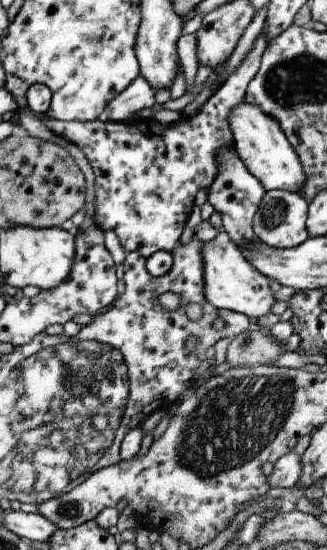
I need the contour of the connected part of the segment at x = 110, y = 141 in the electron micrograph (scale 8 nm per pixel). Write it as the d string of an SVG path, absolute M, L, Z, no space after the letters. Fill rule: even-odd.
M261 32L257 38L255 38L255 44L253 44L253 48L249 50L249 54L243 58L243 62L233 70L233 73L220 84L220 87L214 92L214 94L209 98L208 102L205 102L201 108L199 108L199 112L195 114L195 116L191 116L191 118L181 118L177 120L177 122L173 124L169 124L164 126L159 122L153 120L153 118L140 118L137 117L134 121L126 121L126 122L112 122L111 120L106 120L102 117L93 120L93 121L61 121L55 120L51 118L47 118L45 116L45 112L49 110L51 106L53 93L45 84L36 83L33 84L29 90L27 90L27 103L28 108L33 111L33 113L40 119L45 121L45 126L51 130L51 132L55 133L57 136L63 137L69 143L75 143L85 155L85 158L89 161L93 172L95 173L95 224L97 228L101 228L103 232L107 232L107 230L115 230L115 234L117 234L117 238L119 238L119 242L121 242L121 248L127 254L129 252L137 252L143 258L148 259L155 252L163 250L171 253L173 248L180 243L181 235L185 230L185 225L187 224L188 218L191 215L193 207L195 205L195 198L200 189L206 188L208 189L211 186L211 182L217 178L217 166L219 166L219 162L217 162L217 158L219 158L219 150L221 148L234 148L233 143L233 132L231 132L231 126L229 126L229 114L231 114L231 110L237 106L237 104L241 104L245 100L245 94L248 90L248 85L251 80L257 75L257 72L260 68L261 58L263 52L266 50L265 44L265 34Z

